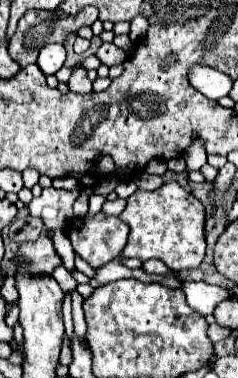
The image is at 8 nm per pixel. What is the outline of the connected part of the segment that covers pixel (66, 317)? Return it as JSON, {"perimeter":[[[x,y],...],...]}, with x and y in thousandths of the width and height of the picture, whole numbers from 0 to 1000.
{"perimeter":[[[269,775],[261,831],[273,865],[273,884],[290,897],[298,897],[311,889],[311,862],[303,847],[298,780],[286,775]]]}

